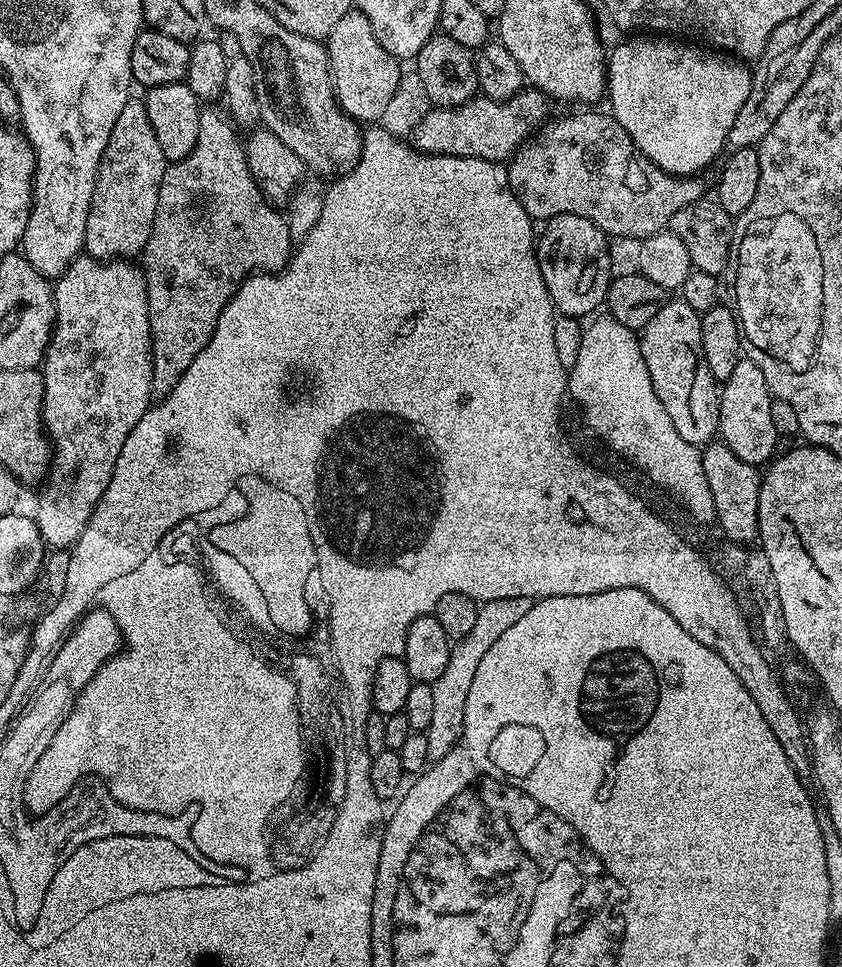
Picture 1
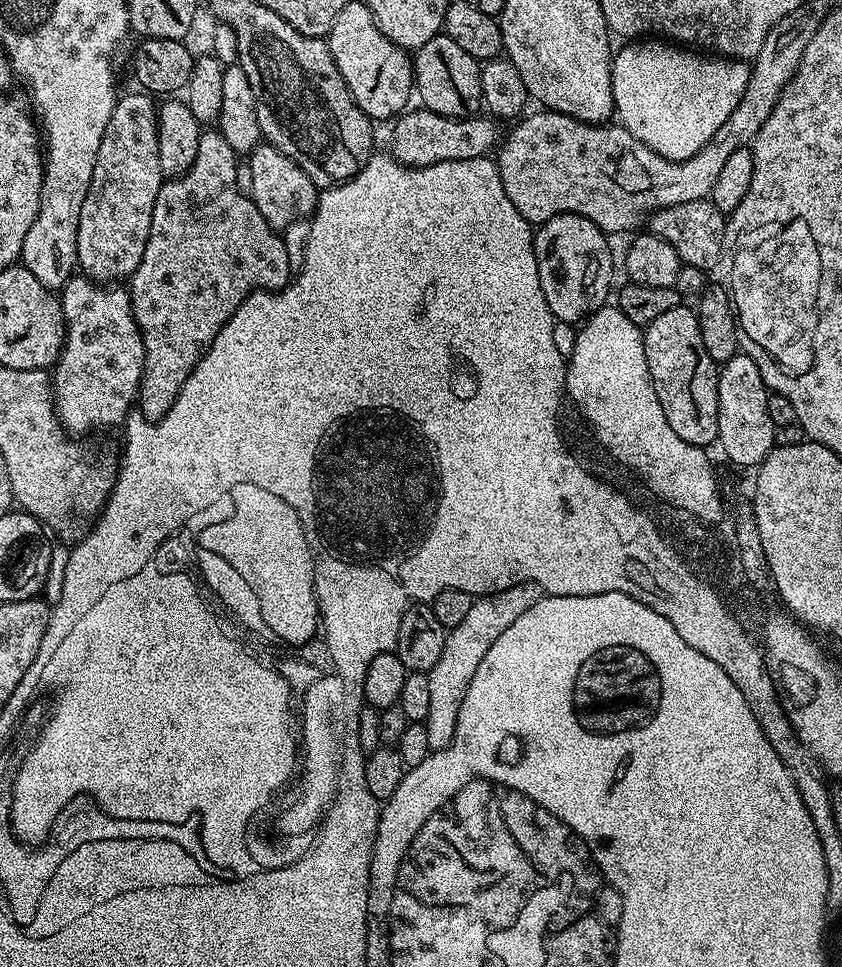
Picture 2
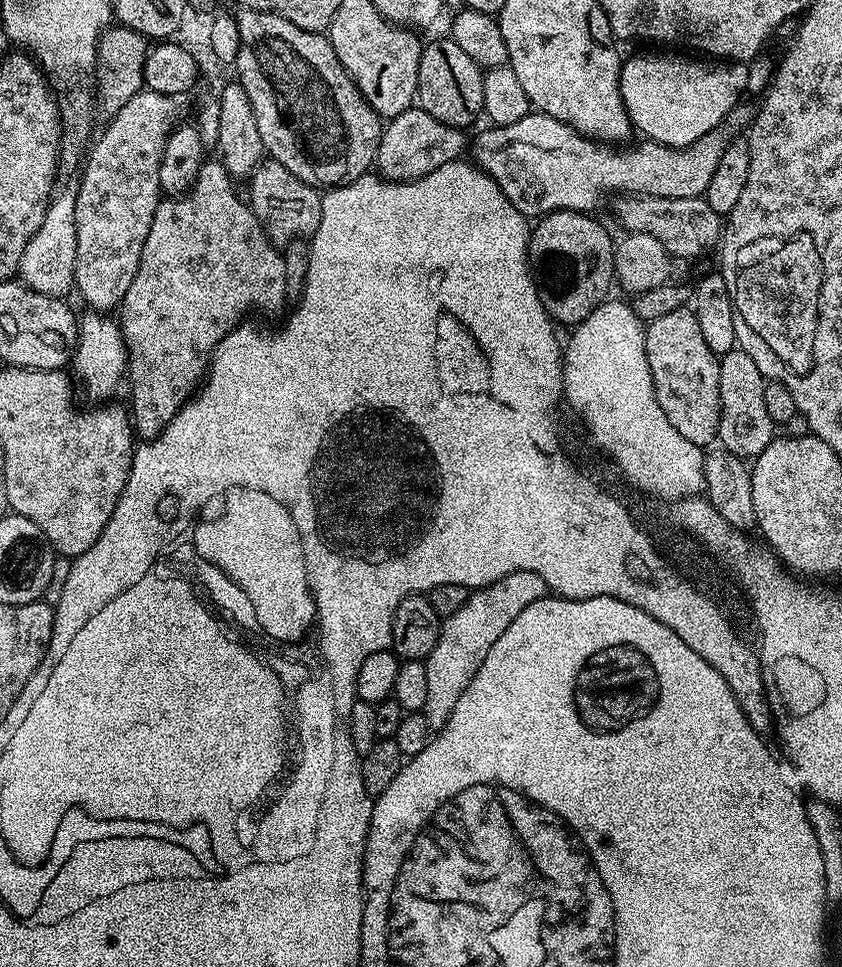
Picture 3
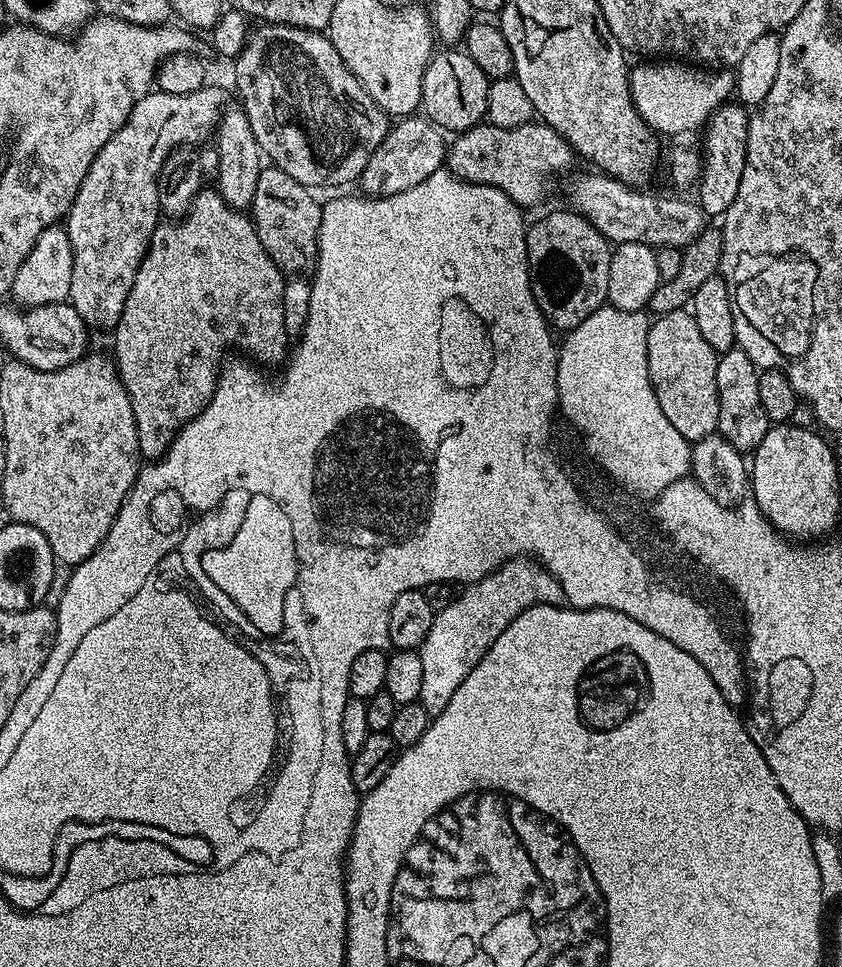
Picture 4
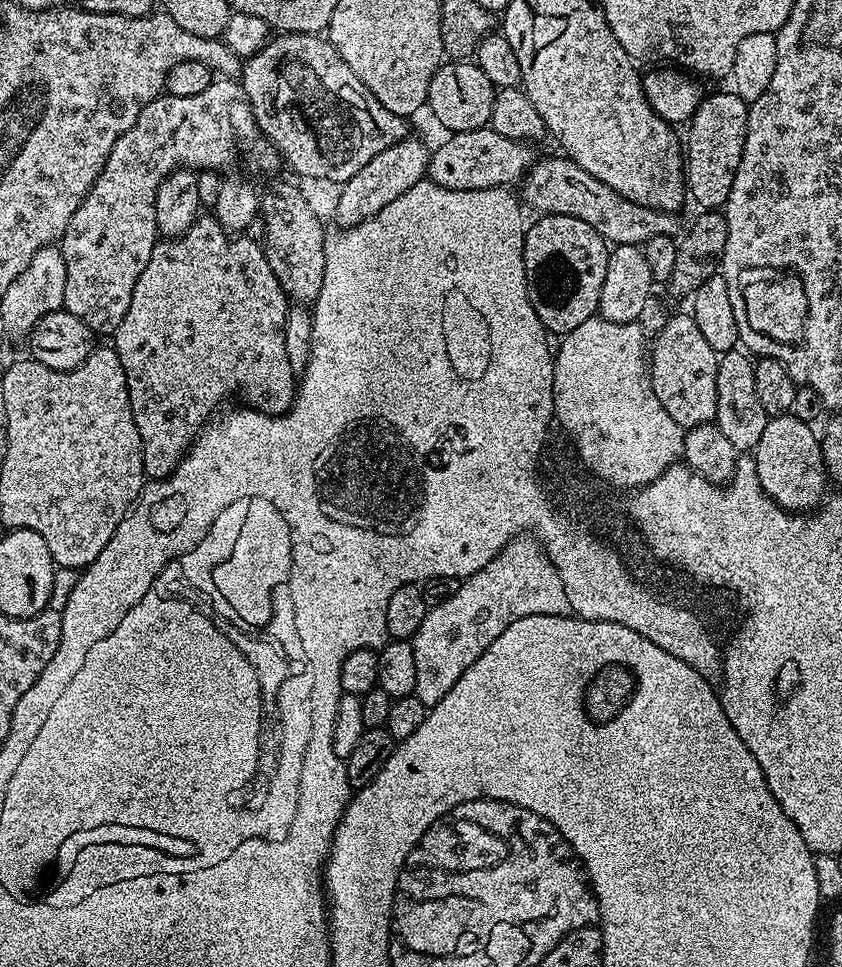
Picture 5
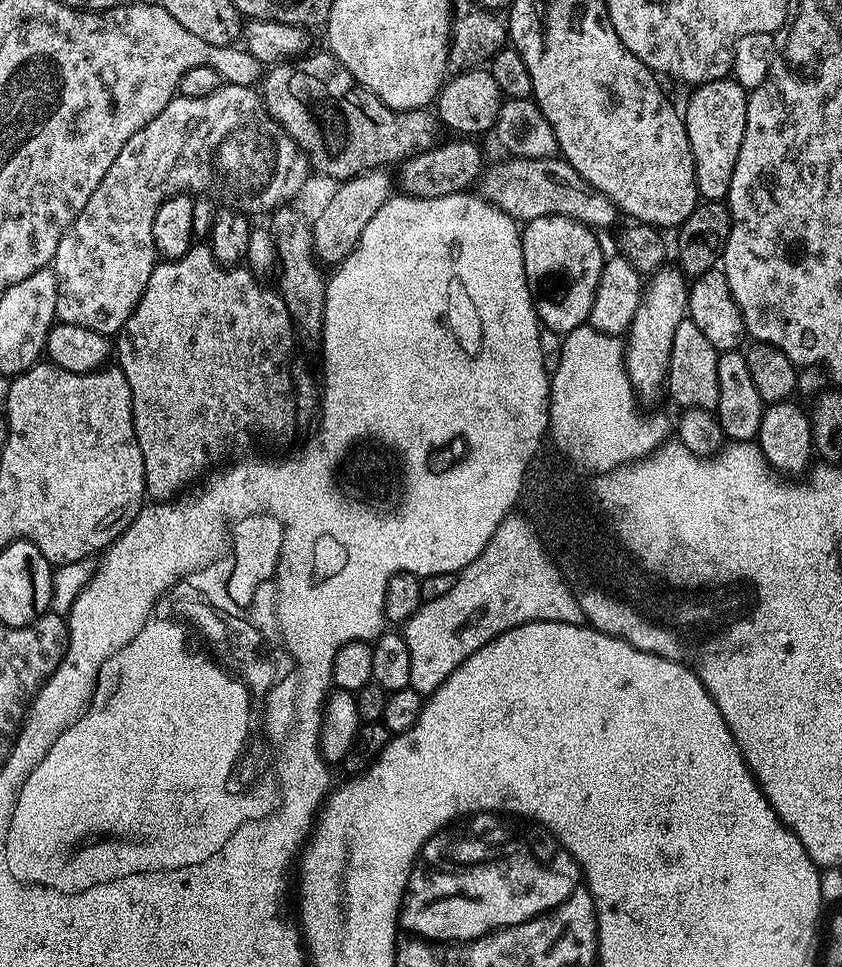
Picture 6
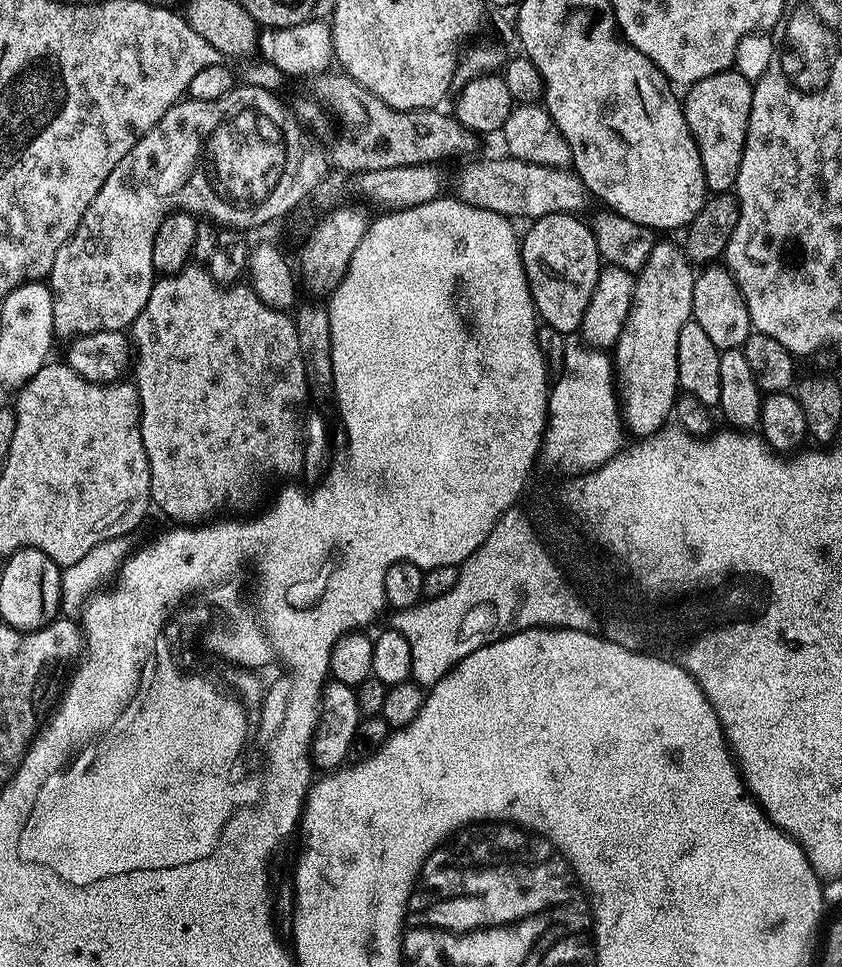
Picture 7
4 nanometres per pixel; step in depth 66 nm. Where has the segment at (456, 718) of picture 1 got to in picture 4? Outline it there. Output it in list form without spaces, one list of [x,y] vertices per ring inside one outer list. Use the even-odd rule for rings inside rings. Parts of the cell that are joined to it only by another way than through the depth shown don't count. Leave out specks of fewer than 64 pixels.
[[[532,558],[507,560],[490,575],[467,585],[450,606],[433,615],[430,634],[426,634],[426,642],[422,642],[418,650],[422,658],[422,694],[418,702],[429,717],[442,714],[466,674],[482,662],[486,650],[498,642],[498,634],[502,634],[518,614],[535,604],[560,606],[564,603],[564,587],[545,570],[543,563]]]

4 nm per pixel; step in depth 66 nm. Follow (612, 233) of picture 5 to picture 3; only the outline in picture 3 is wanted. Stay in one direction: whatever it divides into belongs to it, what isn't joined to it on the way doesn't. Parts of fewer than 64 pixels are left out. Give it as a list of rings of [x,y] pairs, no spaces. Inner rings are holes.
[[[624,194],[616,204],[616,220],[625,233],[650,234],[665,247],[670,257],[681,256],[688,262],[695,256],[717,247],[722,240],[722,217],[708,205],[708,201],[694,198],[658,198]]]

